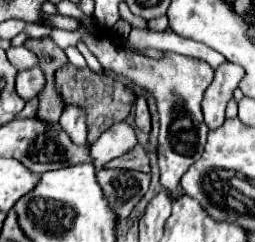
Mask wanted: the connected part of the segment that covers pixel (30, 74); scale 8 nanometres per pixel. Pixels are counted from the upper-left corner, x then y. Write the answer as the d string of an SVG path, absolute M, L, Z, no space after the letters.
M32 67L32 69L26 69L26 71L20 71L16 75L16 93L28 101L32 97L36 97L44 87L44 75L38 67Z

